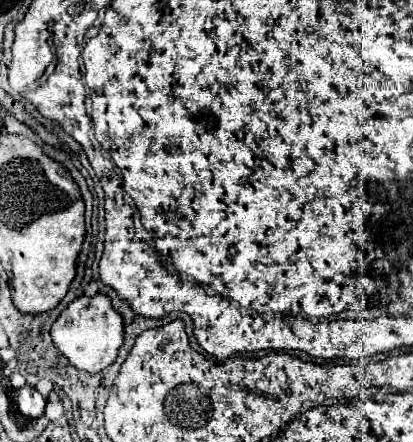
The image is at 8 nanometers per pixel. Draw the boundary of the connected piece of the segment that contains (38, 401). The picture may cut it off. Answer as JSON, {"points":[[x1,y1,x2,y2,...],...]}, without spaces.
{"points":[[26,385,22,389,18,389,16,395,16,403,22,415,30,417,30,419,38,419,44,415,44,407,46,407,46,397,42,397,34,387]]}

